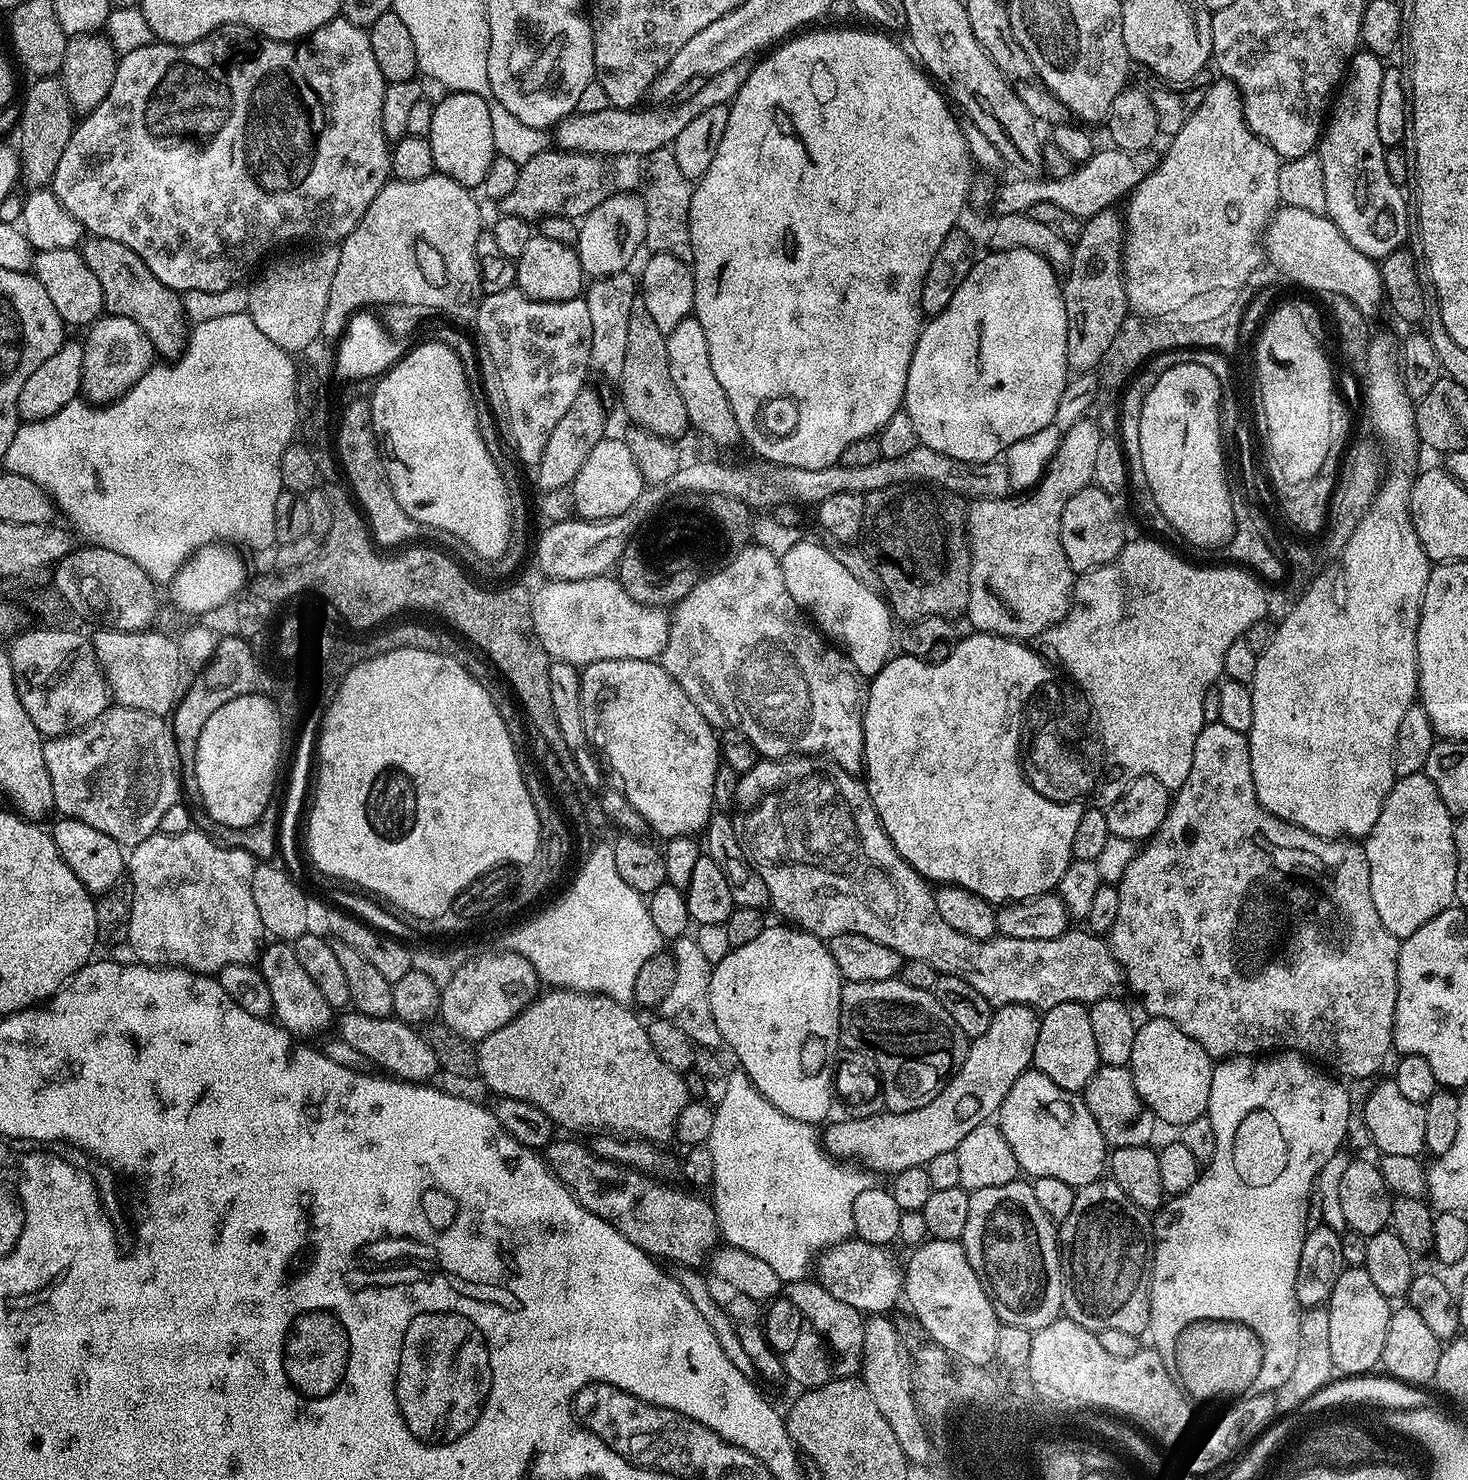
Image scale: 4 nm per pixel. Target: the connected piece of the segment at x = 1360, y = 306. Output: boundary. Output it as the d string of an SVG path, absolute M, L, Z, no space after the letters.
M1281 206L1268 224L1271 233L1268 250L1275 264L1281 267L1280 276L1293 280L1312 292L1342 294L1366 318L1385 307L1384 280L1380 276L1379 263L1373 257L1362 254L1350 246L1350 242L1338 230L1327 215L1310 214L1310 210L1298 210Z

